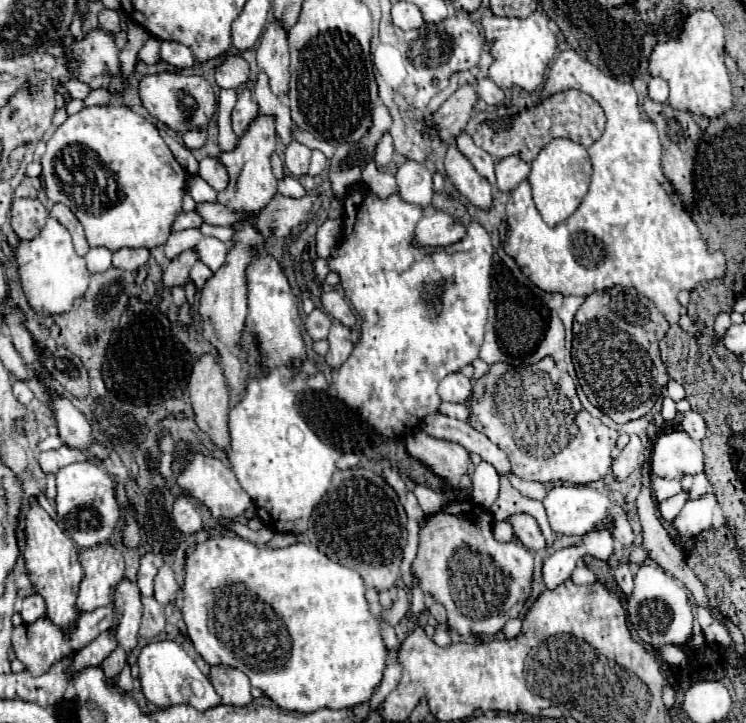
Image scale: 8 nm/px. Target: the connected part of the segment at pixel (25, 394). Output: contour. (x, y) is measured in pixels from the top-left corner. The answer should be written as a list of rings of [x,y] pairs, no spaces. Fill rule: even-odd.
[[[16,381],[16,383],[12,385],[12,393],[14,393],[14,397],[16,397],[22,405],[28,405],[28,403],[34,399],[34,393],[32,393],[22,381]]]

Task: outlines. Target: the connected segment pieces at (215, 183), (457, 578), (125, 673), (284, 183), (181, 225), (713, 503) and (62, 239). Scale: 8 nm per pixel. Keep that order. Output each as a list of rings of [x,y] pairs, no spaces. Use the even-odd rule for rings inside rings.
[[[202,159],[200,161],[200,167],[198,167],[198,175],[208,183],[212,185],[216,191],[222,191],[226,185],[228,185],[228,173],[224,169],[224,165],[216,159]]]
[[[452,501],[436,515],[428,517],[420,529],[420,547],[412,563],[424,593],[432,593],[446,609],[446,627],[466,637],[468,629],[474,635],[498,633],[510,617],[516,617],[530,597],[530,583],[534,571],[532,553],[520,543],[498,543],[492,535],[492,515],[472,501]]]
[[[130,663],[122,669],[122,673],[118,675],[118,681],[116,681],[116,685],[118,685],[118,689],[122,689],[122,693],[132,693],[132,685],[134,683],[134,679],[132,679],[132,675],[130,675]]]
[[[284,177],[284,179],[278,183],[278,191],[280,191],[282,195],[294,197],[294,199],[300,199],[300,197],[306,195],[306,189],[304,189],[298,181],[294,181],[294,177]]]
[[[194,209],[194,211],[188,211],[188,213],[182,213],[178,219],[176,219],[176,223],[174,223],[174,231],[182,231],[182,229],[190,229],[190,227],[200,227],[204,221],[202,221],[202,217],[200,217],[200,213]]]
[[[702,495],[696,501],[686,501],[680,515],[672,521],[674,529],[678,531],[678,537],[688,541],[698,537],[698,533],[710,529],[716,507],[718,507],[718,501],[714,495]]]
[[[52,217],[48,219],[46,227],[36,239],[30,241],[20,241],[16,259],[20,265],[20,281],[22,289],[30,301],[30,305],[38,313],[66,313],[74,299],[82,297],[84,291],[88,289],[90,273],[86,269],[84,257],[80,257],[74,247],[72,247],[72,237],[64,225],[54,221]]]

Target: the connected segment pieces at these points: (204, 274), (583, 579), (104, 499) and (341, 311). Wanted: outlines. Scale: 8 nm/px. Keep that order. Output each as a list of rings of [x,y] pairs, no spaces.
[[[201,260],[196,261],[190,271],[190,279],[194,281],[194,285],[196,285],[198,289],[202,289],[202,285],[206,285],[206,281],[208,281],[212,275],[214,275],[212,269],[206,267]]]
[[[577,567],[571,576],[571,580],[574,583],[594,583],[596,577],[594,573],[588,569],[588,567]]]
[[[90,461],[70,463],[62,467],[56,475],[56,513],[62,527],[78,543],[78,547],[88,549],[100,543],[106,543],[108,537],[116,531],[120,521],[120,509],[114,495],[114,479],[100,467]]]
[[[322,293],[320,301],[322,301],[322,307],[324,307],[324,311],[328,315],[332,315],[334,319],[338,319],[346,327],[354,327],[356,319],[354,319],[348,303],[338,293]]]

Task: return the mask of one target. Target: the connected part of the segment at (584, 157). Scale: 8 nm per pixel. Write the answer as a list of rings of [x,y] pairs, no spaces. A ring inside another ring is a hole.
[[[558,137],[542,147],[538,157],[532,161],[532,171],[528,181],[532,185],[534,203],[548,225],[562,223],[578,209],[582,197],[588,191],[590,173],[592,173],[592,165],[590,165],[588,151],[576,141],[568,137]]]

